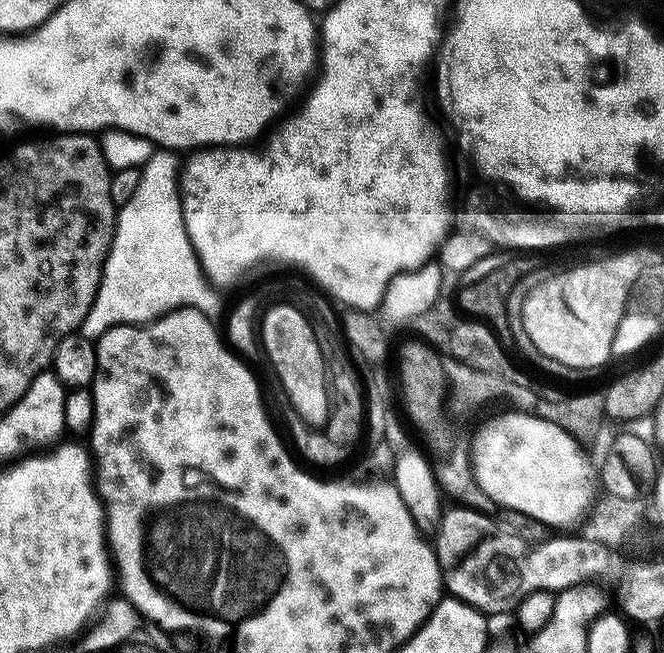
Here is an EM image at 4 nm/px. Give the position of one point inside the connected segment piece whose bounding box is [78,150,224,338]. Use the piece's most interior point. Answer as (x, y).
(152, 268)

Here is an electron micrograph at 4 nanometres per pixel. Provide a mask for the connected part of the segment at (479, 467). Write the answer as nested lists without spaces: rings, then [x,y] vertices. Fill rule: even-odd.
[[[504,410],[501,416],[482,424],[475,429],[472,437],[472,473],[481,490],[501,509],[520,511],[552,530],[567,529],[564,528],[567,524],[574,523],[580,515],[583,517],[589,511],[593,499],[594,468],[586,459],[585,449],[566,430],[531,411],[517,410]]]

